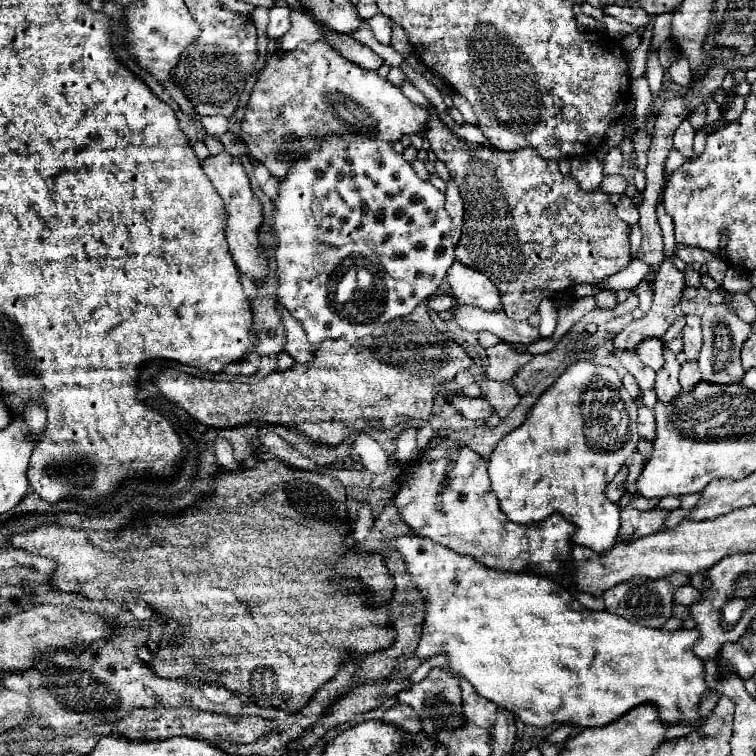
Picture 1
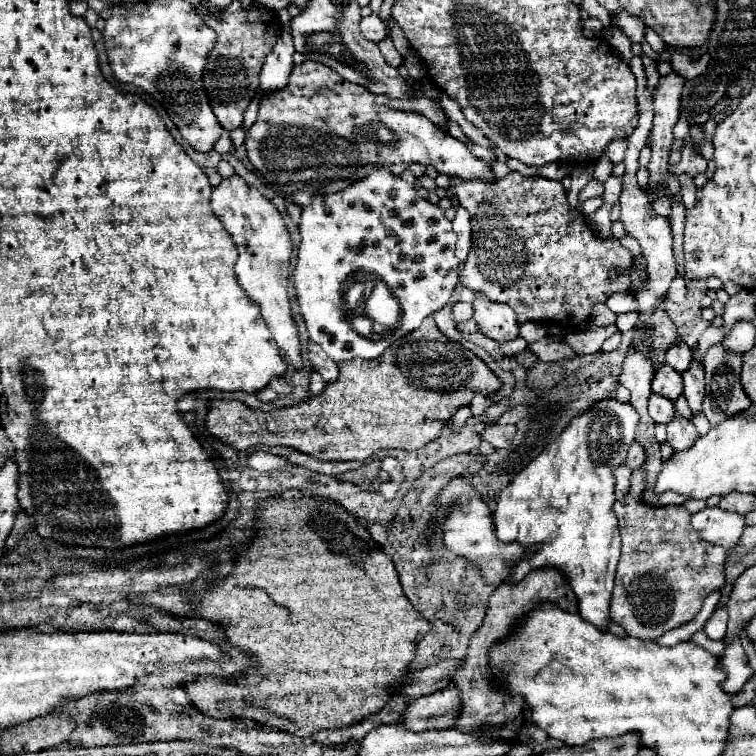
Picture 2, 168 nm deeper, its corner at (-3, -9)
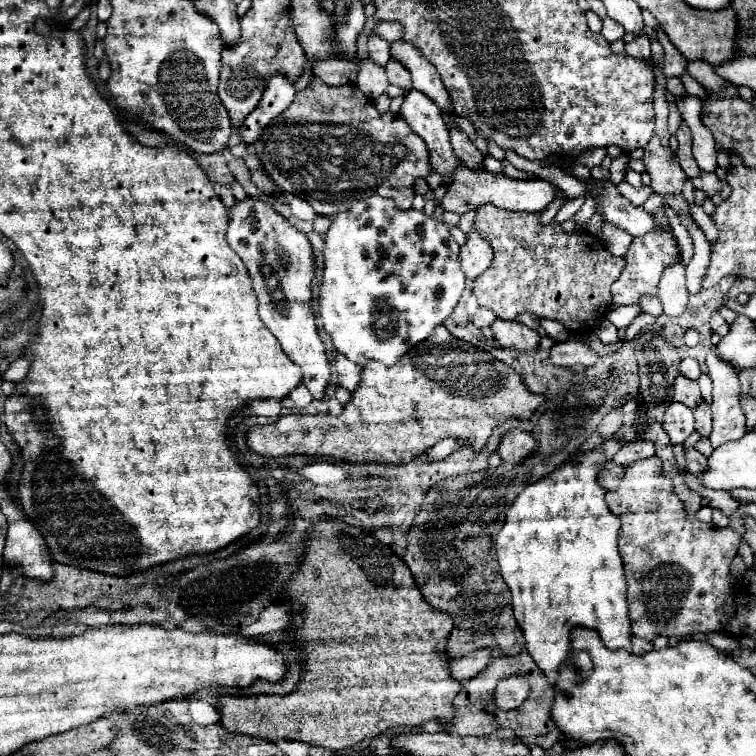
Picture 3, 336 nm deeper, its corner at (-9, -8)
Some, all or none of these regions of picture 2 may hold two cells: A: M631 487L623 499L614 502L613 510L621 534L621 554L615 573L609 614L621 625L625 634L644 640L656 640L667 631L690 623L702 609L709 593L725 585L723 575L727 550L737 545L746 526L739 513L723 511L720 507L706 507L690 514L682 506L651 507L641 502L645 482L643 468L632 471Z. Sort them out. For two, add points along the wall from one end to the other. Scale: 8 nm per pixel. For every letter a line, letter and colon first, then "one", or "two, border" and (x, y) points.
A: two, border (692, 514), (690, 518), (691, 528), (708, 542), (717, 543), (726, 550)

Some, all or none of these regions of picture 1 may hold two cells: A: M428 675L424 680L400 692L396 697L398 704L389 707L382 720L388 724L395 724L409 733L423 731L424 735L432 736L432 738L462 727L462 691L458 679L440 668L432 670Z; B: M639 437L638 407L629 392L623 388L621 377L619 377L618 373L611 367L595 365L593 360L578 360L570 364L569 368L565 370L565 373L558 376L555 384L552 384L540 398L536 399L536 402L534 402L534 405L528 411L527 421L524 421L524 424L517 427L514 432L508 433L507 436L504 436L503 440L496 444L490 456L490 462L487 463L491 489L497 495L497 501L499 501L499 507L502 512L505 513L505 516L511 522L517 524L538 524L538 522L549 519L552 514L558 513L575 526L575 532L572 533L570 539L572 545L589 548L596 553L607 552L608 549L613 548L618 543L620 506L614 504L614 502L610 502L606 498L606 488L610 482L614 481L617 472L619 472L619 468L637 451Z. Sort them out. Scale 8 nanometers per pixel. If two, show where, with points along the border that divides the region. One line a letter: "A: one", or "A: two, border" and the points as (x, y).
A: two, border (398, 703), (405, 703), (418, 716), (422, 730)
B: one

